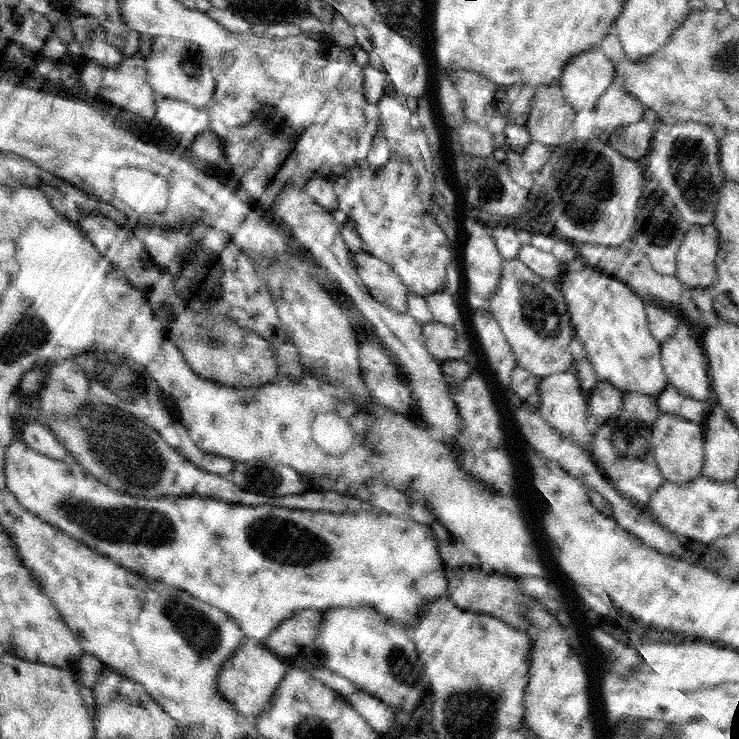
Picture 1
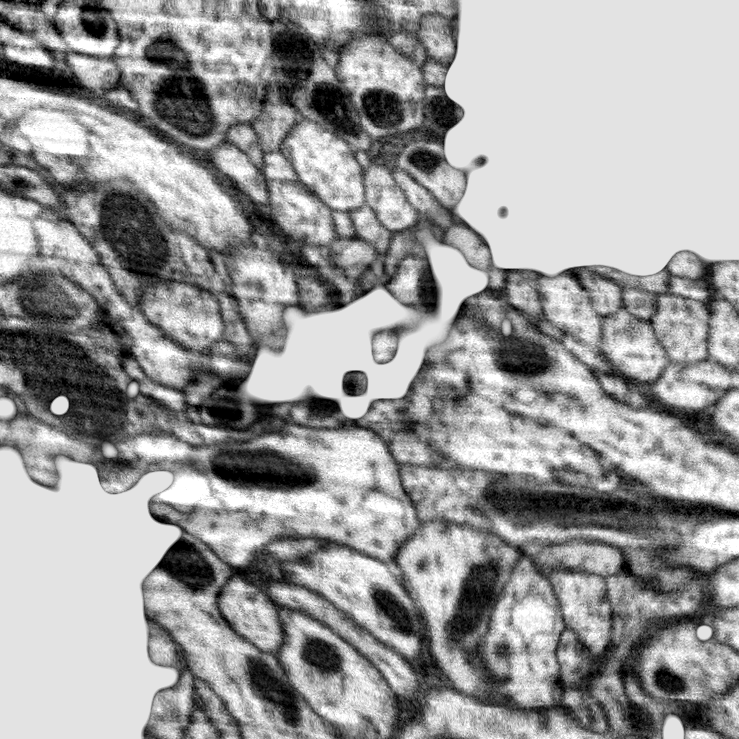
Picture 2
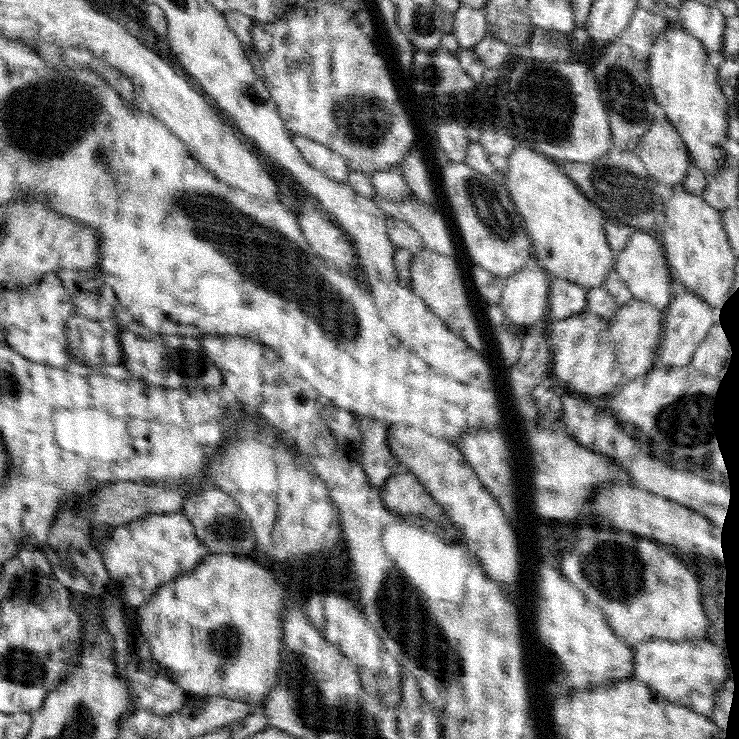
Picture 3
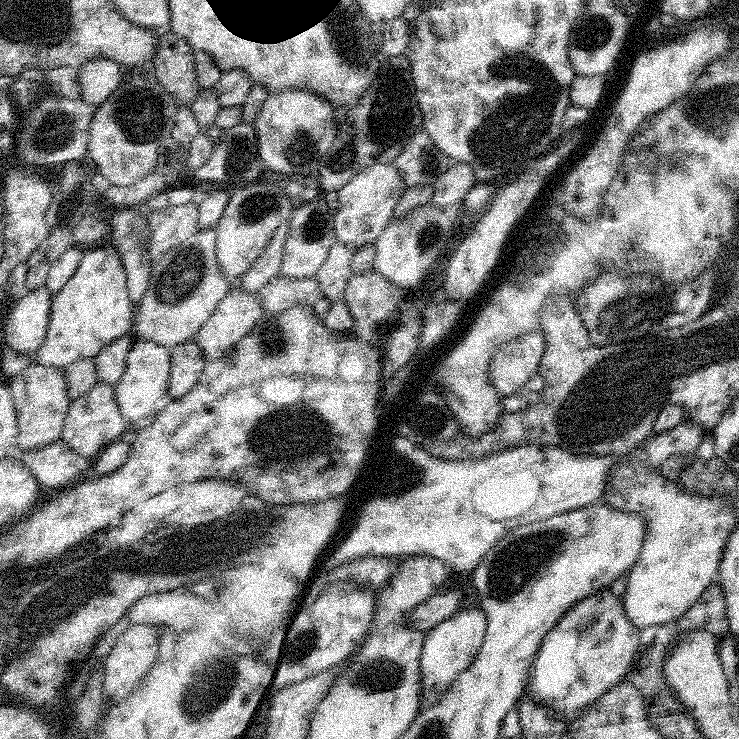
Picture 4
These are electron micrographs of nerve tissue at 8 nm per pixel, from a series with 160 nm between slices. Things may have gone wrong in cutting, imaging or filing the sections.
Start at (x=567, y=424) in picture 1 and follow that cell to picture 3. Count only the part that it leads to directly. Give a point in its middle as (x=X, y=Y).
(x=525, y=297)

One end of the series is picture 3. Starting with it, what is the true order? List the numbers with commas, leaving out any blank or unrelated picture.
3, 1, 2, 4

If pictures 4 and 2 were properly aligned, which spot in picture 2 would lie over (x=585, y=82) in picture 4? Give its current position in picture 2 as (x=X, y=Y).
(x=112, y=73)

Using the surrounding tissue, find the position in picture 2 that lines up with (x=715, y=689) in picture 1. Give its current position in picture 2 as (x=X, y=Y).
(x=727, y=560)

